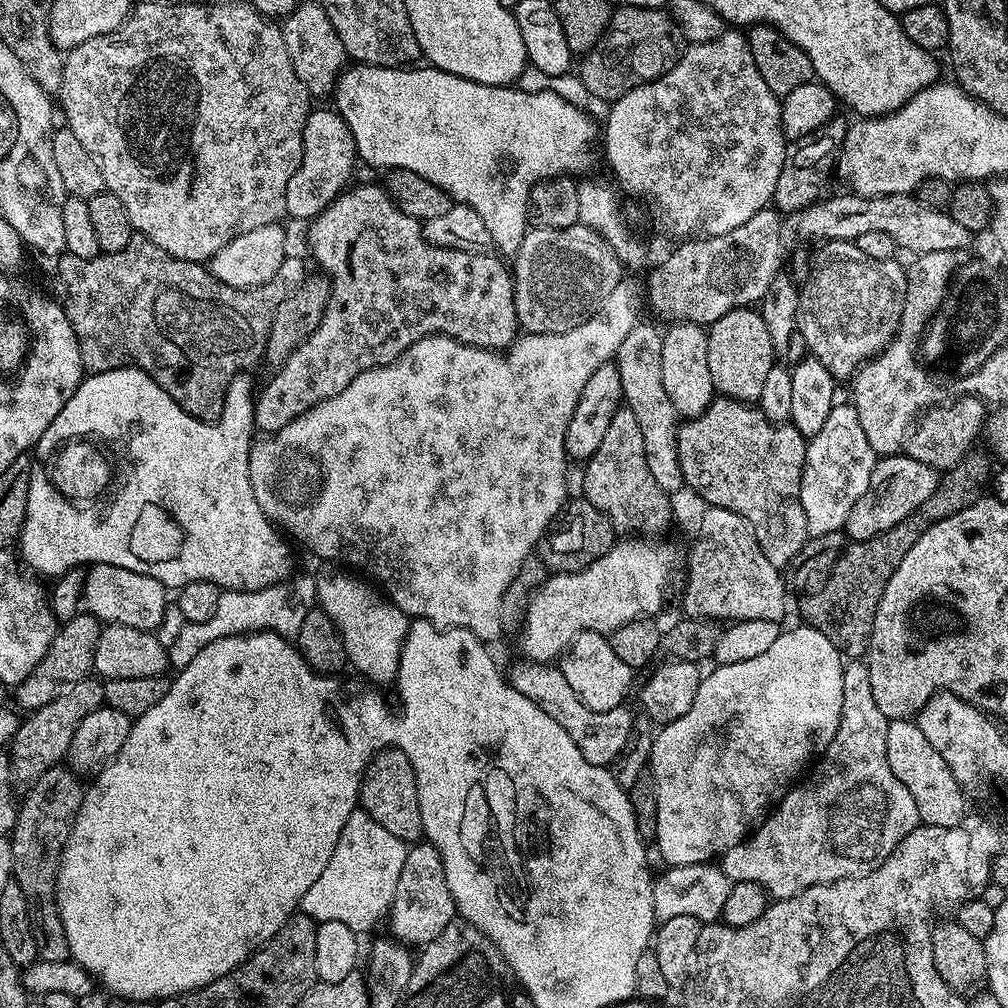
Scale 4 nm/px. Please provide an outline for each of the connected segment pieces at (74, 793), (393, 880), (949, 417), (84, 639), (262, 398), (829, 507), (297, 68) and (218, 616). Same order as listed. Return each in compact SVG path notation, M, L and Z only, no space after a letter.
M57 766L46 770L42 778L38 778L27 789L28 792L18 804L16 825L10 833L12 841L12 875L14 882L22 886L22 894L26 894L26 906L30 910L30 930L34 934L34 946L41 960L66 960L70 957L70 942L66 942L66 930L62 926L62 918L58 914L56 901L56 871L60 865L60 852L66 846L72 822L76 819L80 803L84 800L85 785L80 785L81 777L67 766Z
M362 810L352 812L338 834L334 854L326 862L326 870L306 890L300 899L299 911L317 922L344 922L357 934L368 932L376 923L387 917L398 886L398 874L406 862L409 845L403 840L394 838L390 830L374 822L370 814Z
M964 394L959 398L961 400L949 408L932 408L919 417L918 423L909 431L908 439L904 441L903 451L906 455L931 468L947 470L958 466L958 462L962 462L973 451L972 443L981 439L984 431L986 404L971 394Z
M77 614L63 621L56 629L56 636L50 642L46 654L34 666L34 670L21 682L15 685L16 700L24 710L35 710L46 706L58 693L68 685L85 679L93 671L92 659L94 646L102 627L101 621L91 614Z
M360 184L349 187L340 193L327 208L324 208L316 216L312 217L308 228L308 244L316 251L316 260L321 264L323 275L327 276L330 281L330 291L328 293L328 305L322 314L322 322L318 322L318 326L314 330L314 334L310 334L310 338L306 338L306 342L302 342L296 349L286 358L286 362L279 365L275 369L276 372L268 380L268 385L264 389L259 389L258 395L255 397L256 405L256 422L255 427L261 433L271 434L277 432L282 426L289 424L294 418L298 418L306 410L310 410L318 402L329 400L334 394L338 394L346 386L350 386L350 382L358 374L362 374L371 368L377 368L380 364L389 364L391 360L397 360L414 342L418 342L427 336L449 336L463 344L469 344L475 348L491 348L493 350L507 349L508 345L518 336L518 325L516 322L516 311L514 310L514 290L512 289L512 273L509 265L504 265L499 260L499 255L492 256L488 252L463 252L462 250L454 250L453 248L437 248L429 240L424 239L424 229L421 221L415 220L410 214L406 214L400 210L397 204L392 201L388 195L388 189L376 184Z
M837 402L830 410L830 418L826 418L822 430L808 440L808 453L804 459L804 473L800 483L800 497L802 498L802 510L806 510L806 526L809 537L825 536L831 532L839 532L844 523L850 518L850 510L866 494L870 486L870 474L874 474L874 466L878 457L876 451L866 440L866 433L862 430L862 422L858 420L858 414L851 403Z
M300 2L295 9L282 20L282 31L286 42L286 54L294 66L294 74L306 86L313 97L324 96L333 91L337 79L345 67L346 53L334 26L326 18L326 10L314 2Z
M296 574L281 580L279 584L268 584L264 588L221 591L214 615L201 624L185 623L172 644L167 645L169 665L176 670L186 667L190 658L198 654L198 650L220 636L239 636L246 632L277 632L285 638L295 637L302 626L302 618L306 618L306 614L313 608L315 598L316 577L312 574Z

